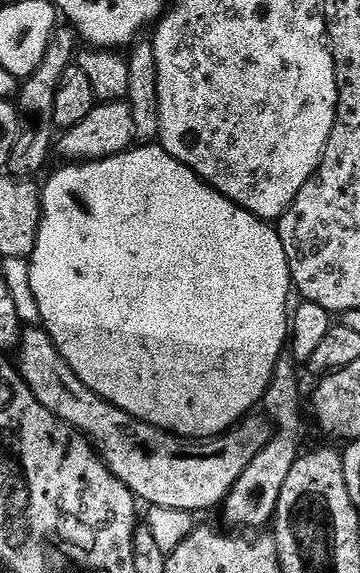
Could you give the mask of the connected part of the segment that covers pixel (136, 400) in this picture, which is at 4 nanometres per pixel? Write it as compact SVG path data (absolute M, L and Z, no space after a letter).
M150 142L145 146L134 146L122 152L118 156L110 156L107 160L88 160L85 162L66 162L61 165L50 176L47 184L41 185L42 190L42 221L40 230L36 238L34 255L29 257L30 276L32 292L35 295L36 303L40 308L41 327L52 338L52 342L60 350L60 354L72 366L72 370L80 378L80 382L87 384L98 396L103 396L108 403L116 405L120 410L134 417L135 420L143 420L145 424L151 424L157 428L162 428L166 432L173 432L175 436L180 436L188 440L210 440L213 436L220 436L223 432L230 431L235 424L239 423L247 414L253 413L261 405L262 396L266 393L268 382L274 373L274 367L278 359L284 355L284 349L288 344L288 308L286 312L286 299L292 296L292 281L290 279L290 267L288 258L284 254L284 246L278 237L278 229L273 223L267 222L253 216L248 210L239 208L228 198L224 198L220 193L205 184L195 172L188 166L184 166L172 154L168 154L157 143Z

